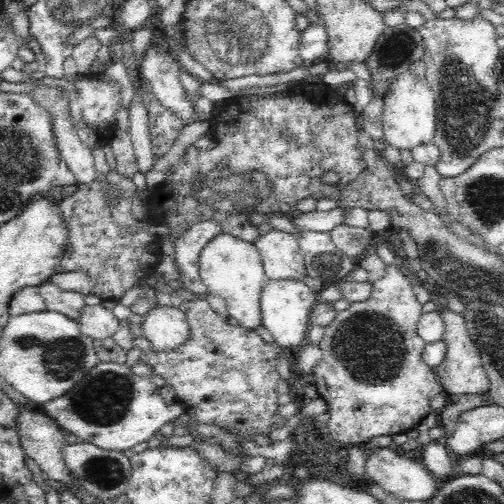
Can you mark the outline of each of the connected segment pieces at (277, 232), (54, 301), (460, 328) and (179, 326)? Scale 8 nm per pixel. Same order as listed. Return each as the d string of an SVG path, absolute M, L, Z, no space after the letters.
M271 229L256 236L254 243L260 251L267 280L303 280L307 269L298 238L283 229Z
M51 281L40 285L39 293L45 300L46 311L59 312L74 320L77 320L79 310L86 305L85 295L79 292L66 292Z
M440 304L440 316L444 319L444 344L446 348L444 360L433 368L441 386L449 397L455 397L464 393L487 393L489 390L489 378L483 367L480 351L471 339L467 331L467 320L463 314L456 313Z
M155 304L141 324L142 336L158 351L180 348L189 336L188 317L178 307Z

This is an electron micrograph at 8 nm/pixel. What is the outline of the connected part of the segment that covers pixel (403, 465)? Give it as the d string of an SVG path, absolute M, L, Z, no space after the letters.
M396 447L374 449L366 458L366 476L374 483L380 484L386 492L394 494L403 501L430 501L438 492L436 477L421 463L407 458Z

